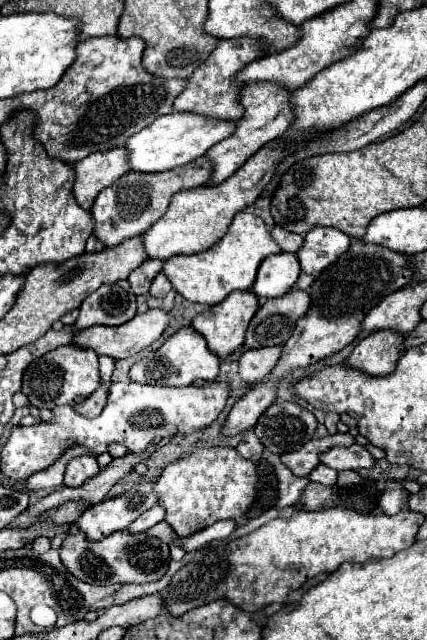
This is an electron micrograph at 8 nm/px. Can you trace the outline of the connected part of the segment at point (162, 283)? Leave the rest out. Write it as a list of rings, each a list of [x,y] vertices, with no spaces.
[[[161,271],[161,273],[157,273],[157,277],[153,279],[153,283],[151,283],[151,295],[153,297],[165,297],[167,293],[171,291],[171,281],[167,279],[167,275]]]

